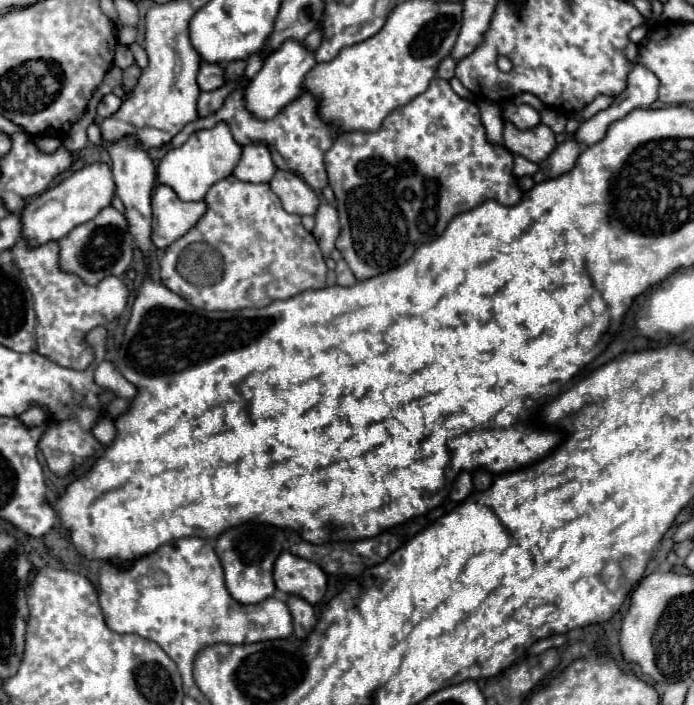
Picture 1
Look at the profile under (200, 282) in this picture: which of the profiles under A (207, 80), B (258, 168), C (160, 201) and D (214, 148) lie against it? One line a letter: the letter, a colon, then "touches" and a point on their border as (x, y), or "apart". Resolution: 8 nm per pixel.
A: apart
B: touches (248, 181)
C: touches (189, 229)
D: touches (215, 183)

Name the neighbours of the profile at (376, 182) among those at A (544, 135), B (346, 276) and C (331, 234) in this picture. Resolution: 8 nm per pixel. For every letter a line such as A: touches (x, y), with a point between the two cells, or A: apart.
A: touches (508, 150)
B: touches (350, 269)
C: touches (339, 226)

